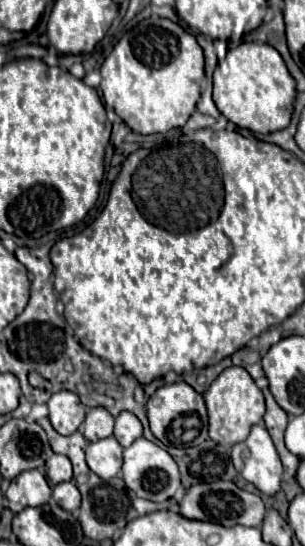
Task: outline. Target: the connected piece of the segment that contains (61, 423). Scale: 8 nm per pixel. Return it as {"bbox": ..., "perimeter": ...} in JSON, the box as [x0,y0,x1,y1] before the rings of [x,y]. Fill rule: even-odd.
{"bbox":[47,391,87,435],"perimeter":[[[71,391],[53,393],[47,401],[49,421],[53,429],[61,435],[73,435],[87,415],[87,407]]]}

